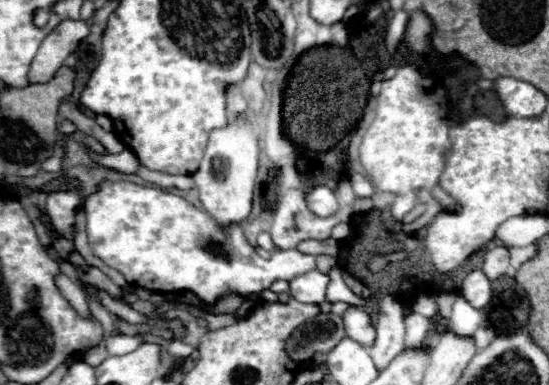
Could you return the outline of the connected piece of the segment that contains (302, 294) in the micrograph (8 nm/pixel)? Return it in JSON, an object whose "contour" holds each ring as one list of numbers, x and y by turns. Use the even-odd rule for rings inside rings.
{"contour":[[319,270,305,272,289,280,289,296,303,304,321,304,325,302,325,290,329,284,329,276]]}

